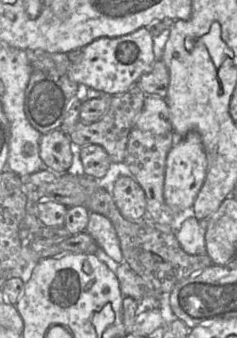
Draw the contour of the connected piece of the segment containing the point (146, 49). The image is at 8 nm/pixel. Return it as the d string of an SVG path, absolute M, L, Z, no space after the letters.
M141 27L124 36L95 39L83 48L79 62L71 62L67 75L78 84L114 96L125 93L136 85L142 75L151 71L154 61L153 36L146 27Z

